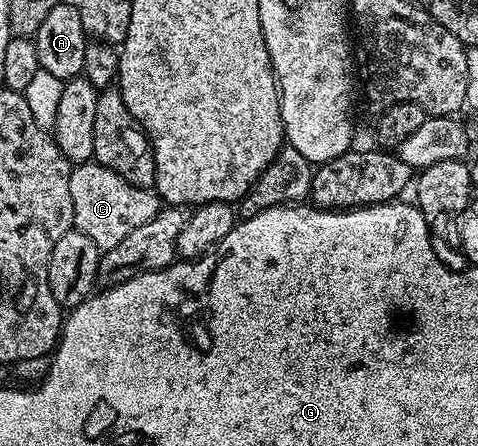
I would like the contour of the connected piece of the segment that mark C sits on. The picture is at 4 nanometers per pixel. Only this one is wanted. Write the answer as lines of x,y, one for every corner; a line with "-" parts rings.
94,160
84,161
72,168
69,195
73,195
74,228
79,229
81,235
89,235
89,239
93,239
93,243
97,243
97,247
101,251
117,247
117,243
121,243
121,239
125,239
125,235
130,235
136,227
141,227
141,223
149,223
149,219
153,219
153,215
157,215
157,211
161,207
161,198
154,188
137,187
133,183
121,179
121,175
117,175
117,171
109,171
109,167
100,165

